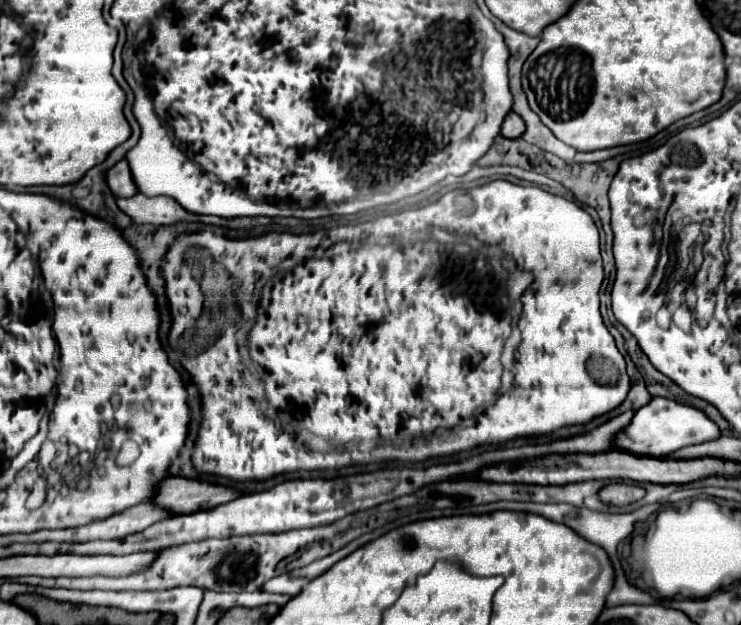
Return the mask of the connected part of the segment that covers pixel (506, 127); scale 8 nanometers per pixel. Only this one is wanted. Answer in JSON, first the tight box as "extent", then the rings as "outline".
{"extent":[500,112,526,138],"outline":[[[510,112],[510,114],[506,114],[506,118],[502,122],[500,134],[506,136],[506,138],[518,138],[518,136],[522,136],[522,130],[524,128],[526,128],[524,126],[524,120],[516,112]]]}

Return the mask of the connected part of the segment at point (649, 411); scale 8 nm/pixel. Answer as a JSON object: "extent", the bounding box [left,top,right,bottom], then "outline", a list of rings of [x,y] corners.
{"extent":[616,398,720,456],"outline":[[[652,398],[646,406],[642,406],[636,412],[630,426],[618,434],[616,446],[620,450],[632,452],[632,454],[664,456],[664,454],[670,454],[670,452],[680,450],[684,446],[714,440],[718,436],[720,436],[720,428],[702,410],[678,404],[668,398]]]}

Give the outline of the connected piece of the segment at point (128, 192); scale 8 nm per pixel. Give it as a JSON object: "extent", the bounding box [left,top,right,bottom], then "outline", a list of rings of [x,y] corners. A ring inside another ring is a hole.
{"extent":[106,160,138,198],"outline":[[[126,160],[118,162],[116,166],[112,166],[108,170],[106,180],[108,180],[110,190],[118,198],[132,198],[134,194],[138,194],[138,188],[136,188],[136,184],[132,180],[132,174],[130,174],[130,168],[128,168],[128,162]]]}

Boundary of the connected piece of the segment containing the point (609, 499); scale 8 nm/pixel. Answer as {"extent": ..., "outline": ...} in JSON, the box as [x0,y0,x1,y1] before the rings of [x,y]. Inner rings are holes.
{"extent":[598,482,644,506],"outline":[[[608,482],[606,486],[600,488],[598,492],[600,502],[606,506],[628,506],[644,496],[644,488],[640,486],[628,486],[624,482]]]}

